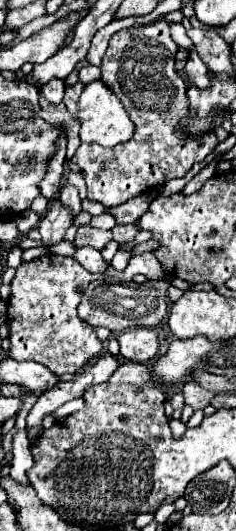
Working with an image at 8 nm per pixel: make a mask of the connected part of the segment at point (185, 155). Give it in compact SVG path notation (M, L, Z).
M164 17L120 29L112 35L100 65L102 81L118 95L136 131L130 141L118 147L104 148L97 143L82 143L78 147L76 163L82 167L88 199L100 201L104 207L116 207L168 179L184 177L194 163L204 161L218 145L214 133L206 133L206 137L198 139L182 139L174 133L176 125L180 125L188 113L186 83L174 69L176 51L178 45L170 35L170 21Z

